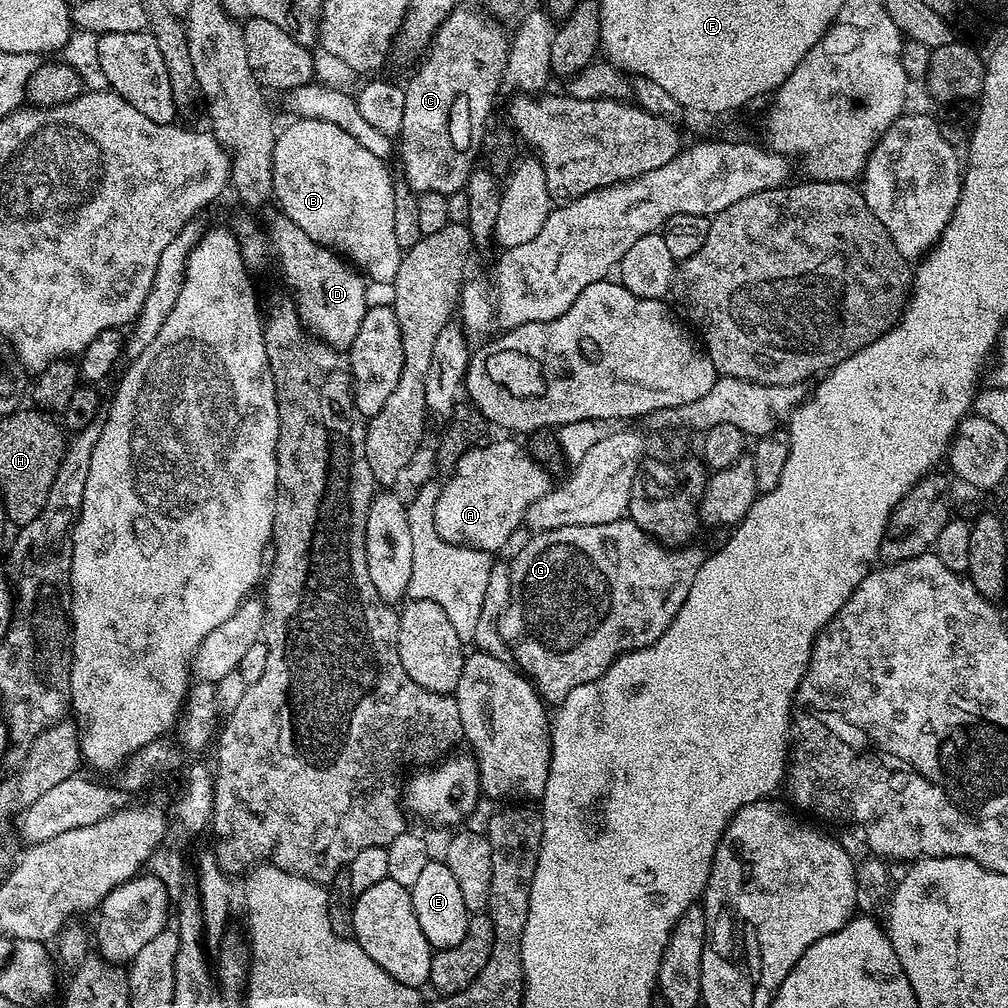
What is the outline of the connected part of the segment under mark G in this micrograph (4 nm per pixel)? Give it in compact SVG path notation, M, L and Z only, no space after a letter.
M623 518L605 525L562 525L558 529L535 533L520 548L520 553L510 560L512 589L509 604L499 617L499 632L505 645L511 652L511 659L519 669L535 685L536 689L549 705L558 706L574 690L574 686L582 686L586 682L594 682L594 678L602 678L609 666L626 652L636 652L640 648L649 648L672 625L672 620L686 602L690 588L698 570L704 565L705 553L700 553L696 546L669 546L660 543L652 536L643 532L631 518Z

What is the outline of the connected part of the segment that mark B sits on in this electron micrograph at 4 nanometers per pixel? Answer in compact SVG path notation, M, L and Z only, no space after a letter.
M299 118L293 119L292 122L293 124L289 128L281 127L279 129L276 137L276 145L274 146L272 195L275 203L280 203L279 211L283 215L288 216L290 222L294 222L294 226L301 228L305 234L310 234L310 238L314 238L314 242L331 248L333 252L355 265L369 281L377 280L378 283L384 284L384 286L391 285L392 280L398 274L402 249L398 246L398 238L394 238L394 176L388 173L386 166L388 164L383 159L375 157L374 154L370 154L361 143L356 142L350 134L346 134L345 130L334 125L333 122Z

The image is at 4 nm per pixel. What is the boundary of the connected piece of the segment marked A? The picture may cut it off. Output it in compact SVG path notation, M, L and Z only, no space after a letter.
M496 440L472 448L457 462L455 474L443 481L434 508L434 526L448 543L480 548L491 554L523 525L524 515L538 498L548 494L554 481L541 461L524 452L512 440Z

